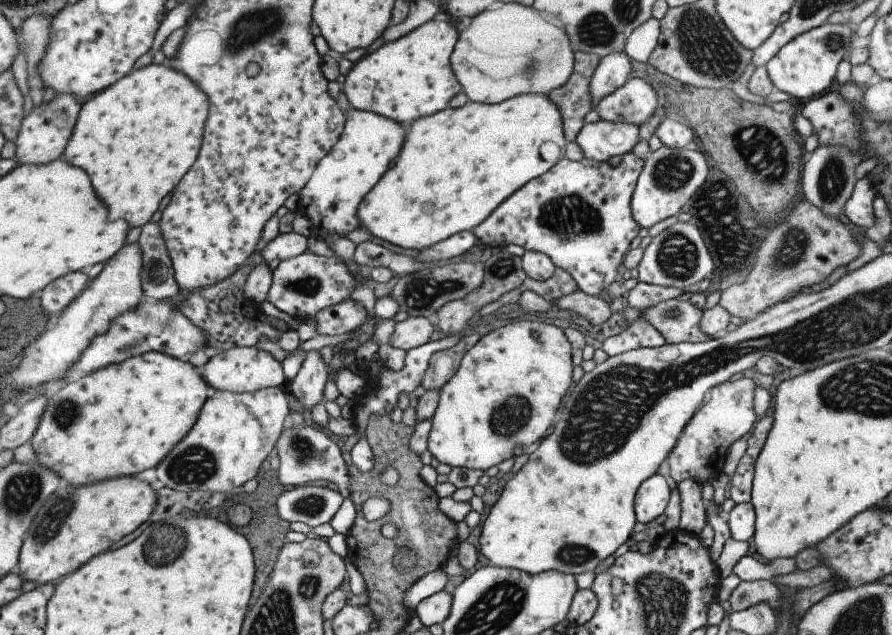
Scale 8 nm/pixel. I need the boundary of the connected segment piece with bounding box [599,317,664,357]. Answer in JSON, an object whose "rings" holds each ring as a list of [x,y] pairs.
{"rings":[[[638,318],[627,328],[607,337],[599,348],[610,357],[638,348],[659,348],[664,345],[664,338],[643,318]]]}

